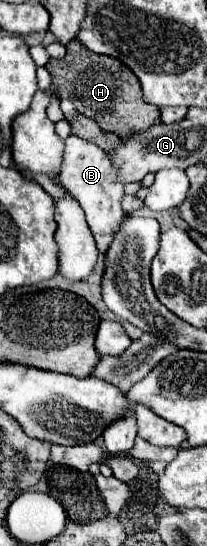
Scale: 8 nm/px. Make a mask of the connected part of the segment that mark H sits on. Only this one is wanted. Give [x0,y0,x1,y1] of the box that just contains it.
[46,39,186,135]

